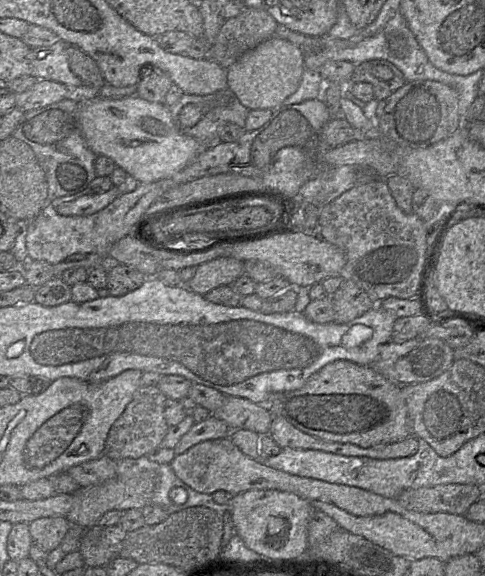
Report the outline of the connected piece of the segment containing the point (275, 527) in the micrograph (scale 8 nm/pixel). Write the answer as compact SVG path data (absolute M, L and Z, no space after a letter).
M247 490L235 494L229 512L246 546L268 558L295 559L308 547L308 524L315 508L306 499L288 491Z

